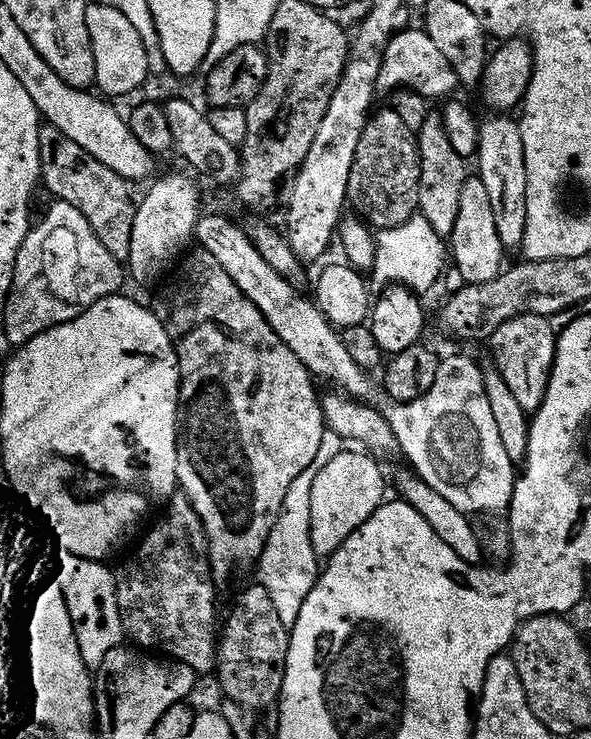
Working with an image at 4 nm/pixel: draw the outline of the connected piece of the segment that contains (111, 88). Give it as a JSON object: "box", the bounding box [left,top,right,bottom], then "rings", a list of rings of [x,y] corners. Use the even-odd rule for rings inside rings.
{"box":[86,2,150,98],"rings":[[[92,2],[86,10],[86,30],[90,30],[90,42],[94,50],[95,87],[101,88],[99,91],[108,98],[128,96],[138,91],[150,77],[150,69],[148,51],[142,38],[138,38],[138,30],[134,30],[134,25],[119,10]]]}

